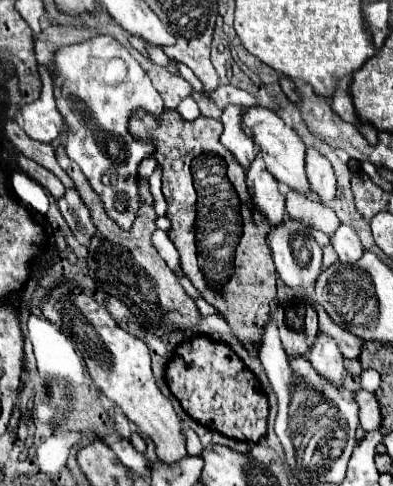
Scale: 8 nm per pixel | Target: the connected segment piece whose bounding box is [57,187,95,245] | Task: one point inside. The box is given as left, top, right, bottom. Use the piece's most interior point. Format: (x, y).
(76, 214)

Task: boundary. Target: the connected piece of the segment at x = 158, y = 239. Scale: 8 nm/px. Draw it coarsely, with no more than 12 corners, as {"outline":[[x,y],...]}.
{"outline":[[153,231],[153,247],[173,271],[183,275],[177,251],[165,231]]}

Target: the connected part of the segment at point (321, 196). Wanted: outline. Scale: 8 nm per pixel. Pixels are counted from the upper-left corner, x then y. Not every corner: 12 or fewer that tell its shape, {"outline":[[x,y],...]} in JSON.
{"outline":[[307,149],[305,173],[313,197],[335,199],[331,163]]}

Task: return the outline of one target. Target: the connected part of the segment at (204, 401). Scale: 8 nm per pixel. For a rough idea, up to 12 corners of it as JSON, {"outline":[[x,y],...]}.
{"outline":[[179,343],[165,381],[185,413],[245,441],[267,397],[227,343]]}

